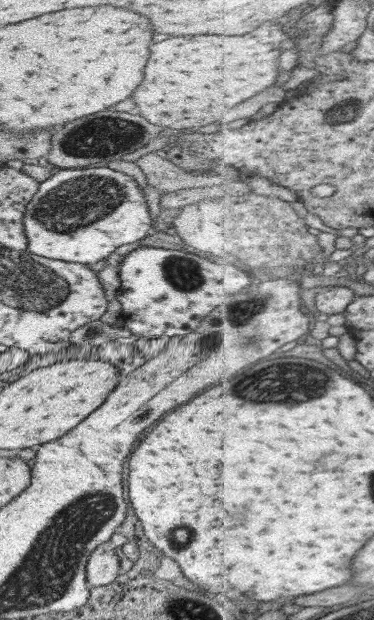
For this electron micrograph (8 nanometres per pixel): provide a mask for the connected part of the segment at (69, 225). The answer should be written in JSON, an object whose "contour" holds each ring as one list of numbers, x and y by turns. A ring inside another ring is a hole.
{"contour":[[99,165,58,169,48,179,39,182,38,190,23,211,22,225,23,235,27,239,27,252,48,260,91,266,96,261,106,259,119,245,127,245,149,235,151,218,149,218,143,192,137,188,137,183,129,175]]}

